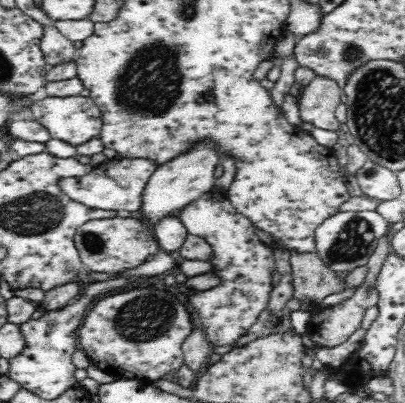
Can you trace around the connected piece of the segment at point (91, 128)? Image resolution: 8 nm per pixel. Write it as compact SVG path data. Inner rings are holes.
M50 96L44 98L44 100L32 102L29 108L35 117L35 121L40 122L48 130L50 138L63 140L74 146L80 146L80 144L98 137L103 126L99 106L96 106L92 98L86 98L86 96Z

